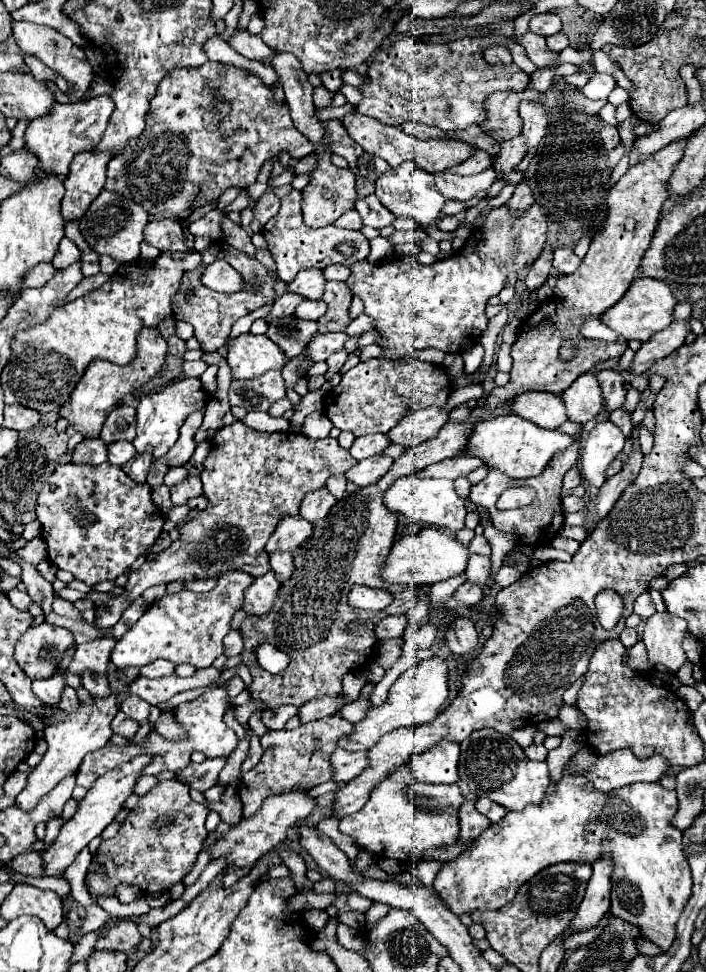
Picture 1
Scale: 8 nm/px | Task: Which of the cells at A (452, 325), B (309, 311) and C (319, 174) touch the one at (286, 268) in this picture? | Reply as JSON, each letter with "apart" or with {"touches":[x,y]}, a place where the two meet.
{"A":{"touches":[356,261]},"B":"apart","C":{"touches":[302,217]}}

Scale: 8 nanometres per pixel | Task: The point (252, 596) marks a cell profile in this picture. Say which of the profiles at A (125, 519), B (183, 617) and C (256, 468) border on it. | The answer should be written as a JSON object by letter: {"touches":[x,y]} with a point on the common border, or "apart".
{"A":"apart","B":{"touches":[243,592]},"C":{"touches":[262,574]}}

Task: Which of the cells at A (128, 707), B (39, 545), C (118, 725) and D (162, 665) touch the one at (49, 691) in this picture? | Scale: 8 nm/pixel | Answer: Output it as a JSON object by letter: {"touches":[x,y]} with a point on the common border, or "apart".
{"A":"apart","B":"apart","C":"apart","D":"apart"}

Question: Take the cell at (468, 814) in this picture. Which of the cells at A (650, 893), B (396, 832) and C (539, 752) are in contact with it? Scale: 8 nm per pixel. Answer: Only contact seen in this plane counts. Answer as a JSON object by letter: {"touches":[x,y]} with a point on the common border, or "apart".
{"A":{"touches":[480,834]},"B":{"touches":[458,819]},"C":"apart"}

